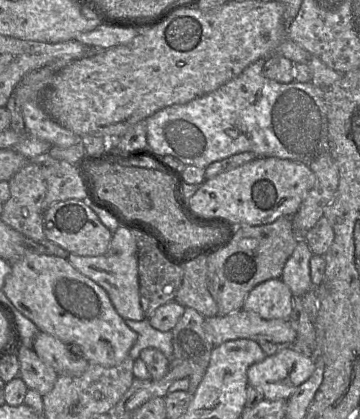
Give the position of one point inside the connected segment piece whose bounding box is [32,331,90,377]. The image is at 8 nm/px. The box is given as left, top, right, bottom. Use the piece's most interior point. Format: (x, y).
(52, 351)

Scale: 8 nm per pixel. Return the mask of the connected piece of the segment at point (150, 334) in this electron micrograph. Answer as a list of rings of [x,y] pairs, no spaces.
[[[127,319],[125,323],[138,334],[138,339],[129,352],[129,356],[135,361],[139,359],[140,353],[146,348],[160,350],[168,359],[173,355],[172,332],[161,332],[153,328],[149,319],[134,321]]]

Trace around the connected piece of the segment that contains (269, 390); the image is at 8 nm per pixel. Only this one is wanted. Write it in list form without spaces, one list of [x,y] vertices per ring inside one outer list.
[[[282,346],[279,351],[263,361],[251,365],[247,371],[248,384],[254,387],[265,400],[288,400],[315,369],[314,357],[306,356],[293,346]]]

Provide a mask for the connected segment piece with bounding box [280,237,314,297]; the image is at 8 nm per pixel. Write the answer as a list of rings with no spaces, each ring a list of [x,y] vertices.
[[[305,240],[297,241],[297,245],[287,259],[280,279],[288,285],[293,296],[303,296],[314,289],[310,276],[311,252]]]

